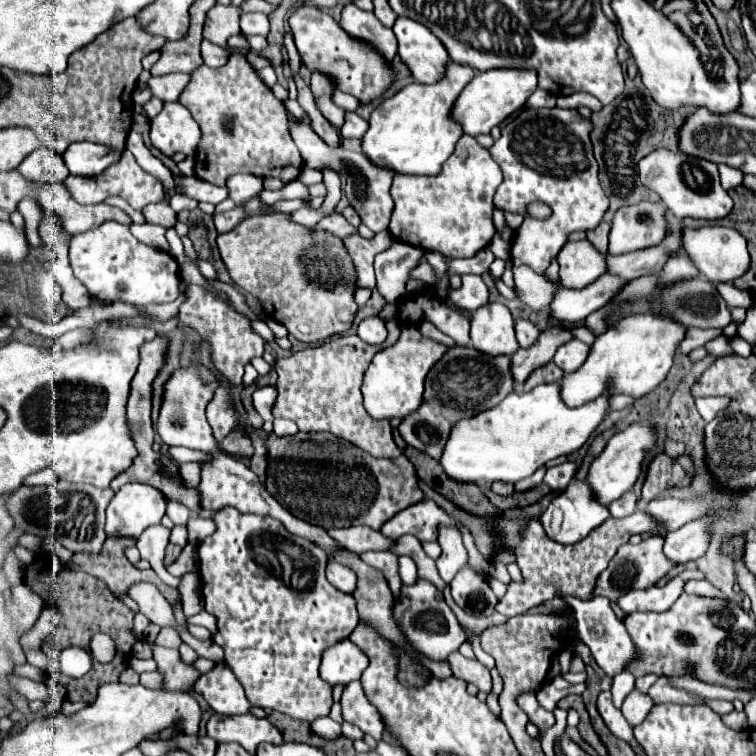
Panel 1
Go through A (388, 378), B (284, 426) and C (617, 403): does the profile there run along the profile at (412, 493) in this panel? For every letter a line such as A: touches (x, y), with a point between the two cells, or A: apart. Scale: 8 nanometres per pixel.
A: apart
B: touches (285, 435)
C: apart

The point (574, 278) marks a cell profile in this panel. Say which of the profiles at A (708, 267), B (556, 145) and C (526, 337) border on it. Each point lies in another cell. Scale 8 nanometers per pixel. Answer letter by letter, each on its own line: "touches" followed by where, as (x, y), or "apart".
A: apart
B: touches (561, 249)
C: apart

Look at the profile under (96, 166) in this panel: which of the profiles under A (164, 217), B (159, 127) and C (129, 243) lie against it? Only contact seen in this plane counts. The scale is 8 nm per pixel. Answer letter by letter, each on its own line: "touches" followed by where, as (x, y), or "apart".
A: apart
B: apart
C: apart

